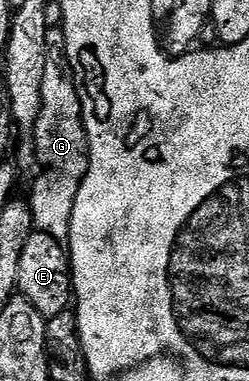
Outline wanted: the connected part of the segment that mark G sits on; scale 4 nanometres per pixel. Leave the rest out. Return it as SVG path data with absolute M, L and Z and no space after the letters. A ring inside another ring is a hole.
M64 66L61 67L49 67L43 77L41 114L31 136L40 173L33 185L29 204L34 230L49 234L58 242L66 244L69 240L75 199L89 171L89 138L86 136L81 98L78 96L73 74Z

